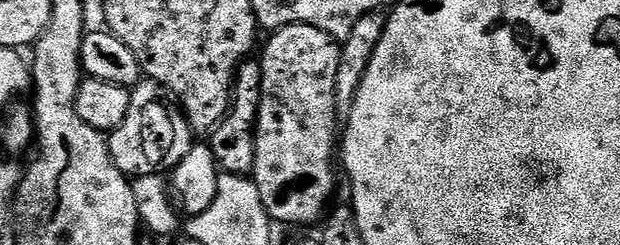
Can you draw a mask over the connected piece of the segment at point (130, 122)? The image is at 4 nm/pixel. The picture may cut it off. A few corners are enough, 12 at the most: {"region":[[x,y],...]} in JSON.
{"region":[[149,78],[110,132],[128,177],[170,172],[193,146],[178,106]]}

